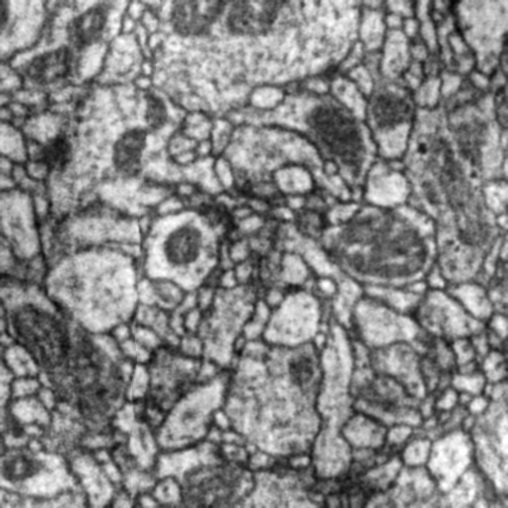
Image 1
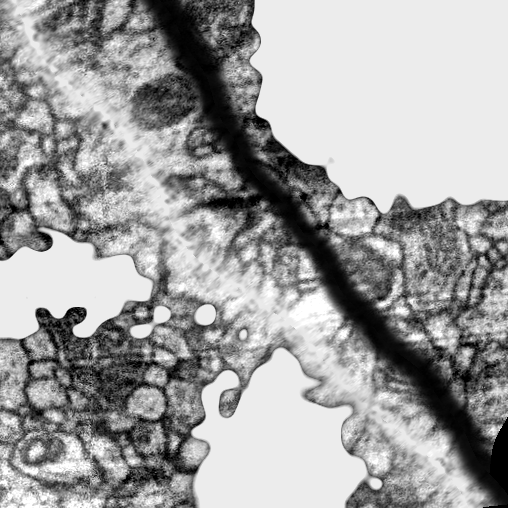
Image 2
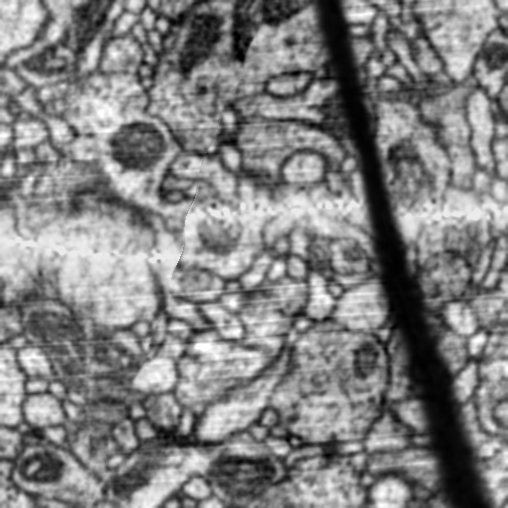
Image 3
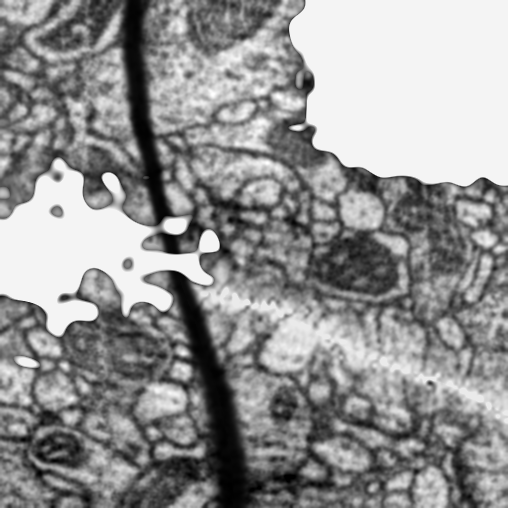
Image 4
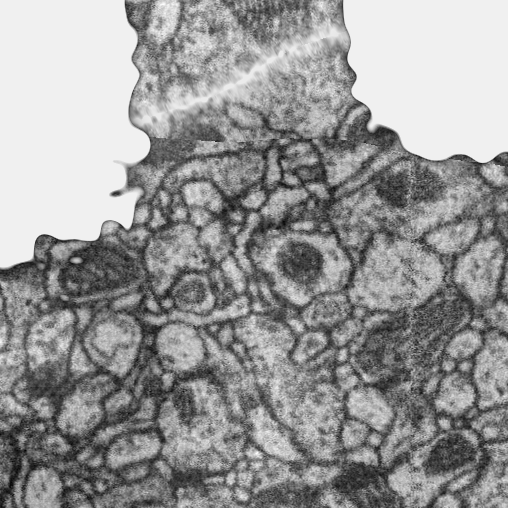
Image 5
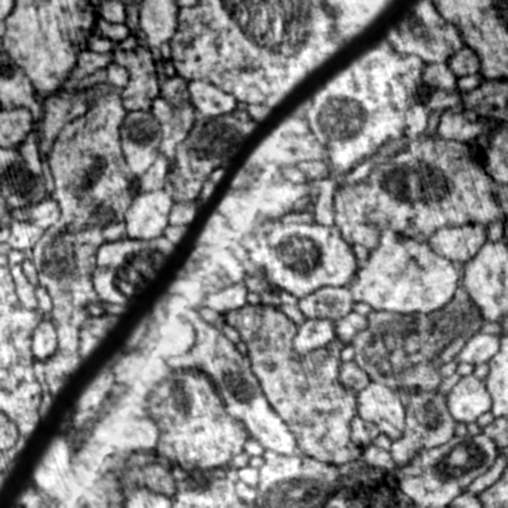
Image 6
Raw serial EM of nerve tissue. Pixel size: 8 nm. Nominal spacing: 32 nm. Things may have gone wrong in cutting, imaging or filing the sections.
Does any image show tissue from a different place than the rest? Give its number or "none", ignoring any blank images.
none

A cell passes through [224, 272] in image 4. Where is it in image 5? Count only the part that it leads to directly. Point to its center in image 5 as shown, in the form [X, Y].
[234, 276]

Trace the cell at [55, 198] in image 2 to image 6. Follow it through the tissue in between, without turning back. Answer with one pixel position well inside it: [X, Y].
[457, 245]

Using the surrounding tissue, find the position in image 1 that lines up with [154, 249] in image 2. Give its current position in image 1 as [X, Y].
[127, 273]

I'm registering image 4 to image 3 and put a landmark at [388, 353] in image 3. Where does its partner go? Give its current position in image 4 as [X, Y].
[308, 394]

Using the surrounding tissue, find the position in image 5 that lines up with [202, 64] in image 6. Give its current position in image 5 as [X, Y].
[203, 58]

